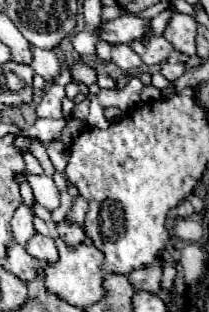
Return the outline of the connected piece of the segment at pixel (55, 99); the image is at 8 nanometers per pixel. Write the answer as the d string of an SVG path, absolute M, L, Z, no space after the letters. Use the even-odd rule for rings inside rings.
M63 66L63 72L51 82L51 86L45 90L43 98L39 100L35 112L39 118L61 118L61 100L65 96L65 86L71 82L69 66Z

